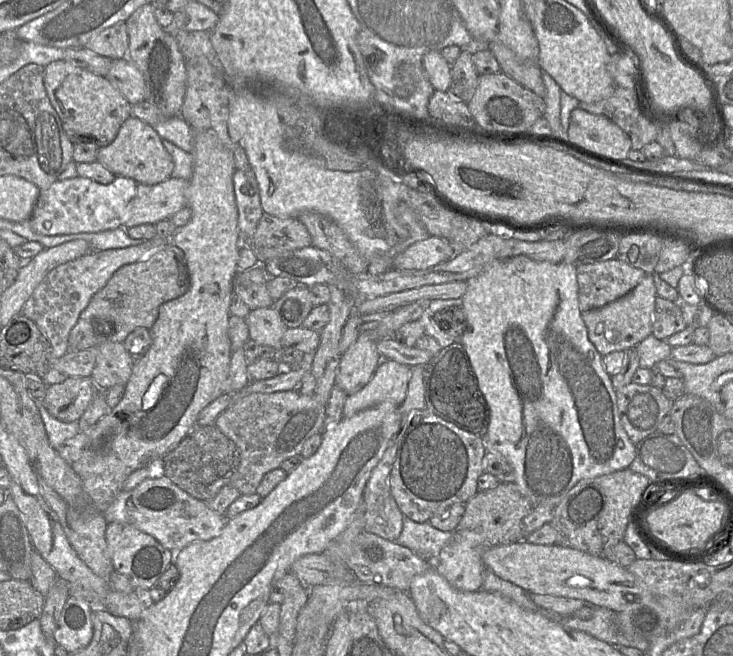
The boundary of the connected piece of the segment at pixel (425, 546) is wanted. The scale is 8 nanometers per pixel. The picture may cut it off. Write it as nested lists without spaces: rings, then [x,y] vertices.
[[[403,514],[402,516],[402,530],[395,542],[428,560],[435,568],[439,554],[451,541],[453,532],[443,532],[431,526],[429,522],[417,523]]]

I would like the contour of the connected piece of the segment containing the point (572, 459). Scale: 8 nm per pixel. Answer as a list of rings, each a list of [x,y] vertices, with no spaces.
[[[523,255],[495,260],[480,274],[466,281],[467,289],[462,297],[461,307],[467,326],[459,341],[472,364],[476,393],[481,395],[481,401],[488,410],[488,429],[485,435],[486,452],[498,452],[511,463],[515,472],[515,484],[528,499],[532,508],[543,505],[556,507],[580,480],[627,469],[636,456],[636,445],[629,439],[620,421],[616,390],[612,385],[611,376],[605,371],[602,355],[588,338],[587,327],[579,309],[576,267],[564,262],[535,261]]]

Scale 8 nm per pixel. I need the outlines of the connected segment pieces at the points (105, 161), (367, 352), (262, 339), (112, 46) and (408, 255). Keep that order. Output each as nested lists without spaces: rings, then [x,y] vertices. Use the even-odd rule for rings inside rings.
[[[130,116],[121,125],[115,139],[98,149],[97,161],[115,176],[133,179],[137,184],[156,185],[169,179],[174,169],[173,159],[162,144],[154,128],[142,120]]]
[[[360,332],[356,341],[342,354],[335,385],[347,395],[360,391],[371,380],[381,362],[377,340],[367,333]]]
[[[272,307],[250,310],[246,318],[249,339],[259,346],[270,346],[277,351],[282,347],[282,337],[287,327]]]
[[[125,22],[104,29],[91,39],[85,48],[112,60],[126,58],[128,55],[129,37]]]
[[[430,236],[399,253],[393,260],[393,269],[425,270],[453,257],[454,251],[447,239]]]

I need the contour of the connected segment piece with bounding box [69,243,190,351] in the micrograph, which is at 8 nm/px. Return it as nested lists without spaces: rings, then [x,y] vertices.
[[[162,244],[142,261],[118,269],[107,284],[90,300],[69,334],[70,350],[87,350],[107,342],[123,343],[138,328],[150,330],[158,318],[159,307],[182,296],[190,278],[183,251],[173,244]]]

